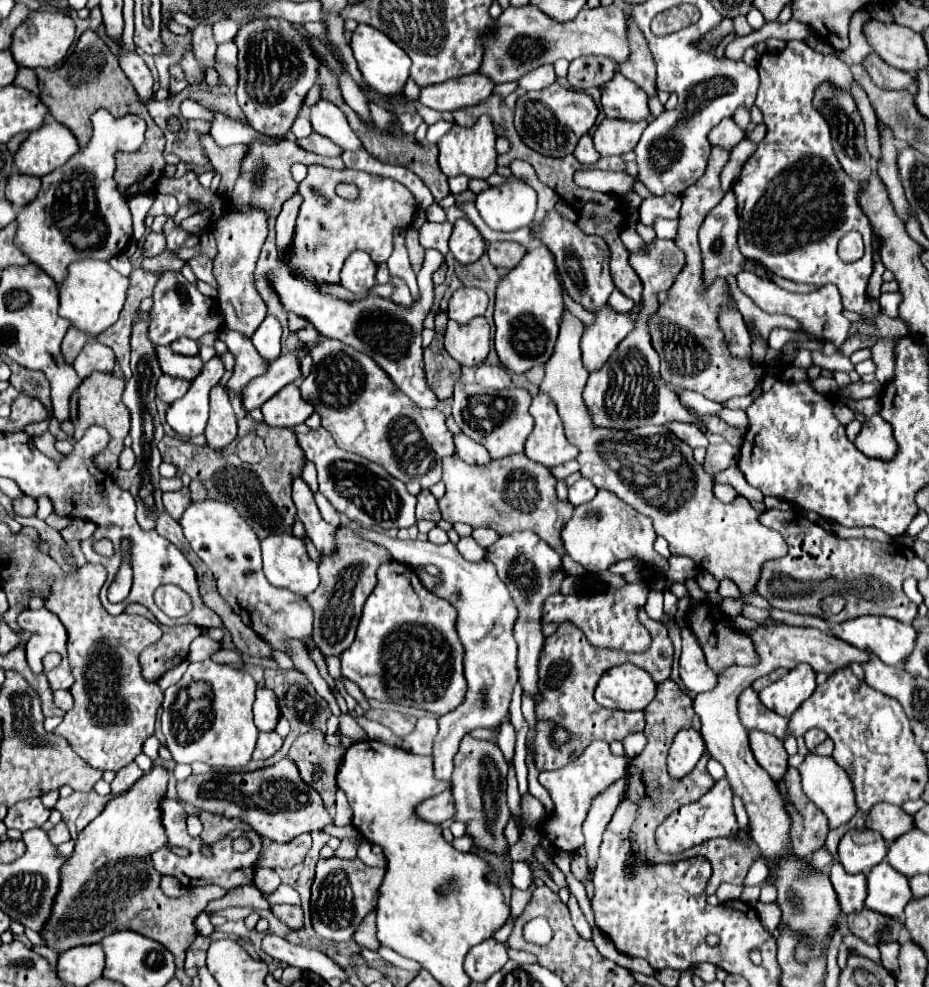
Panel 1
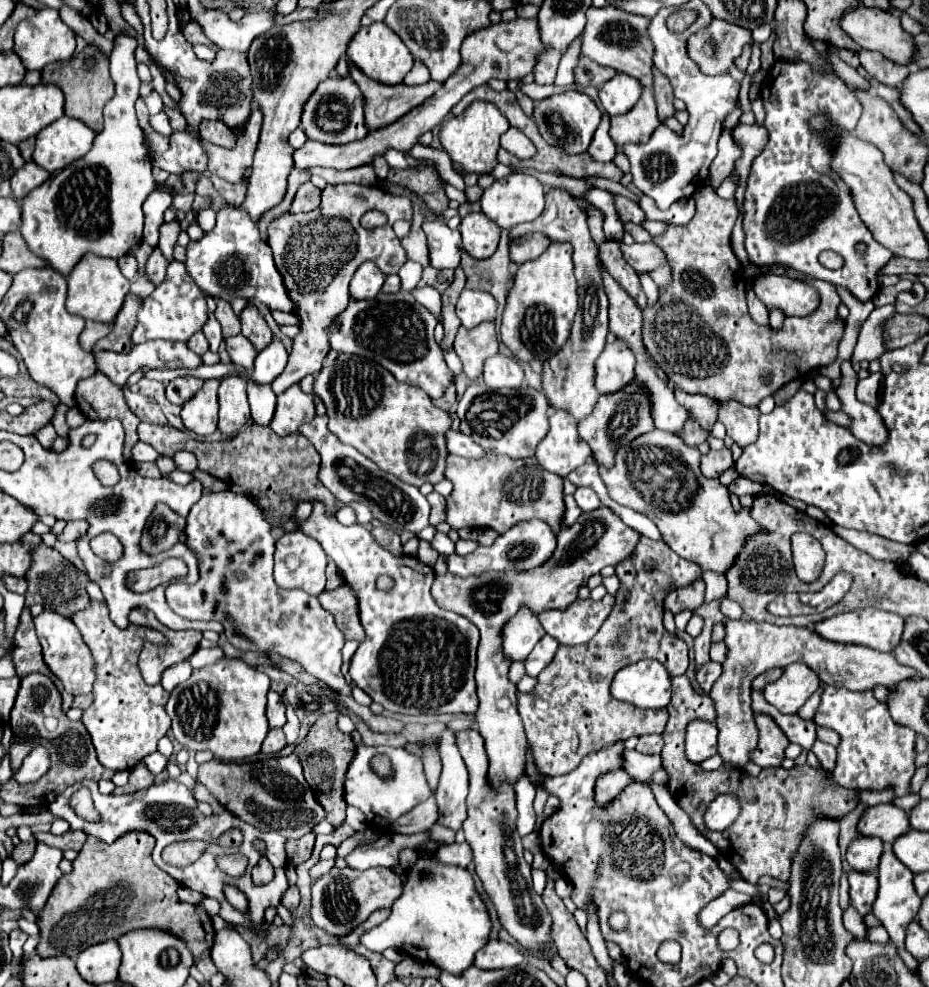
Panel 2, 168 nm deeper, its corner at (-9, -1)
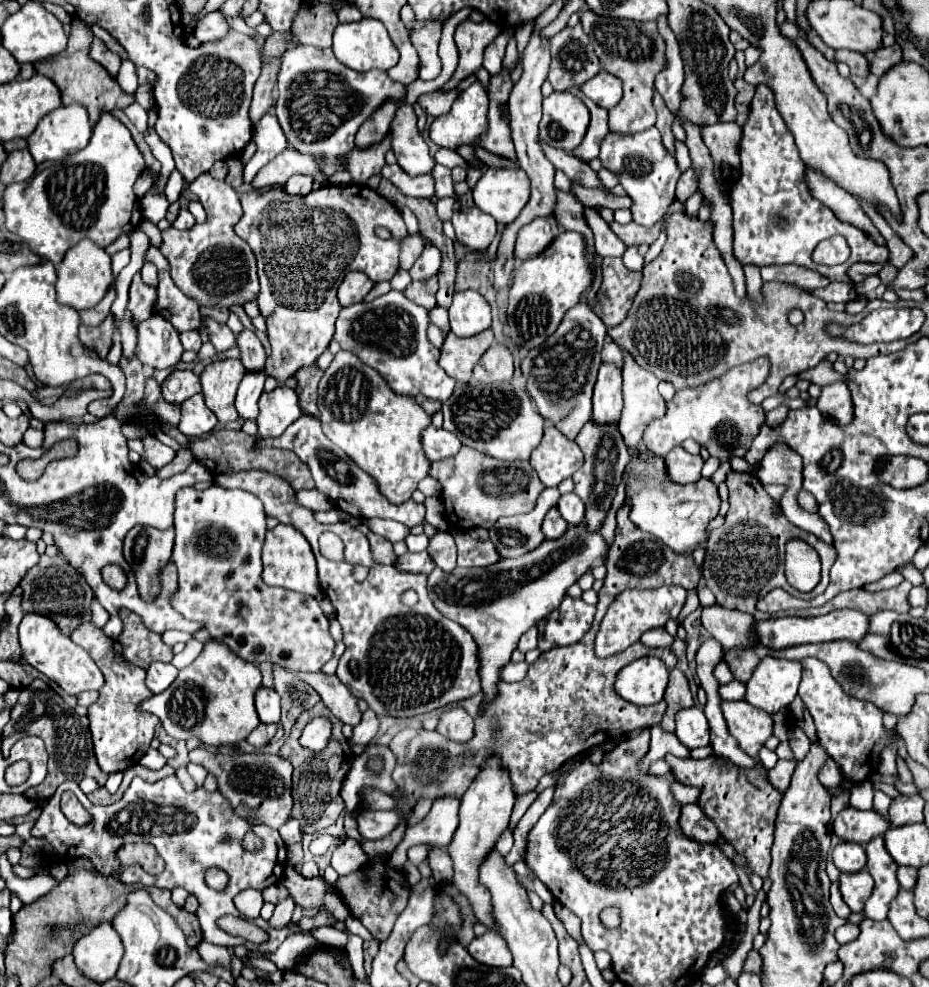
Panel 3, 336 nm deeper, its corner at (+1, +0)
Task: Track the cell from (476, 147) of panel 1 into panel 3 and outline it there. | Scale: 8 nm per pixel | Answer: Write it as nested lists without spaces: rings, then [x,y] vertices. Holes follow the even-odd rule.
[[[479,81],[461,91],[447,115],[437,117],[429,127],[429,137],[447,149],[459,145],[473,145],[475,139],[487,131],[487,91]]]

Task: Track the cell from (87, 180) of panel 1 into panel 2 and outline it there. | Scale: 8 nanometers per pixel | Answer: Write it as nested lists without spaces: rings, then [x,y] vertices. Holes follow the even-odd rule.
[[[119,32],[113,40],[111,52],[111,80],[115,82],[115,96],[105,104],[103,118],[105,128],[95,136],[93,148],[77,162],[69,164],[61,172],[53,174],[41,188],[29,192],[21,202],[21,234],[33,254],[47,260],[53,270],[63,274],[65,278],[71,274],[73,266],[87,254],[121,258],[129,254],[133,246],[137,246],[143,238],[143,200],[155,190],[155,180],[151,176],[151,160],[143,146],[143,130],[137,124],[135,100],[139,98],[139,76],[135,62],[137,40],[125,32]]]

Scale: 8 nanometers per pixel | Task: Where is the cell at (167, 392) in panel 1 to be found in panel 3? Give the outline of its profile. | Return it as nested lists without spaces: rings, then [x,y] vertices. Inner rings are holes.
[[[173,371],[161,385],[163,397],[169,403],[181,405],[195,393],[201,393],[201,383],[199,377],[193,371]]]

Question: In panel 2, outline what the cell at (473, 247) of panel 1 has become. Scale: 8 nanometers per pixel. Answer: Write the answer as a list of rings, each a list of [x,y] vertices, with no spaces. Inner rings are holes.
[[[469,212],[461,220],[459,232],[463,236],[463,250],[475,260],[485,260],[497,250],[499,226],[481,212]]]

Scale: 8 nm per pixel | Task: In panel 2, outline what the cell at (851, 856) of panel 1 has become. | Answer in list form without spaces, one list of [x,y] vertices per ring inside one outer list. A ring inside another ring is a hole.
[[[857,836],[847,848],[847,862],[857,872],[873,872],[879,866],[879,858],[885,850],[885,844],[877,838]]]

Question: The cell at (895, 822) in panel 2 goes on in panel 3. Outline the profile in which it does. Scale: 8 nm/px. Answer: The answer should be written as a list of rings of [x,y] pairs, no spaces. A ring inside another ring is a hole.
[[[853,807],[843,809],[833,821],[833,833],[843,841],[857,841],[859,845],[869,843],[873,837],[885,835],[889,821],[877,811],[859,811]]]

